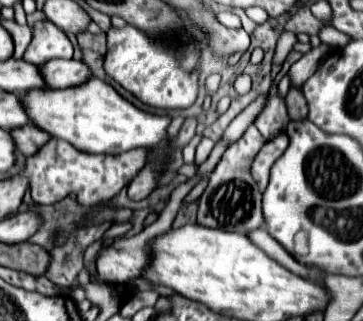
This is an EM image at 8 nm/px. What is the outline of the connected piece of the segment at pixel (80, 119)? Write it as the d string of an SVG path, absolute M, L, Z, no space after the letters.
M96 77L80 87L30 91L22 99L36 127L44 129L52 137L72 143L84 153L120 155L124 151L150 149L162 141L168 141L168 125L172 121L170 117L154 115L134 107L110 83Z

